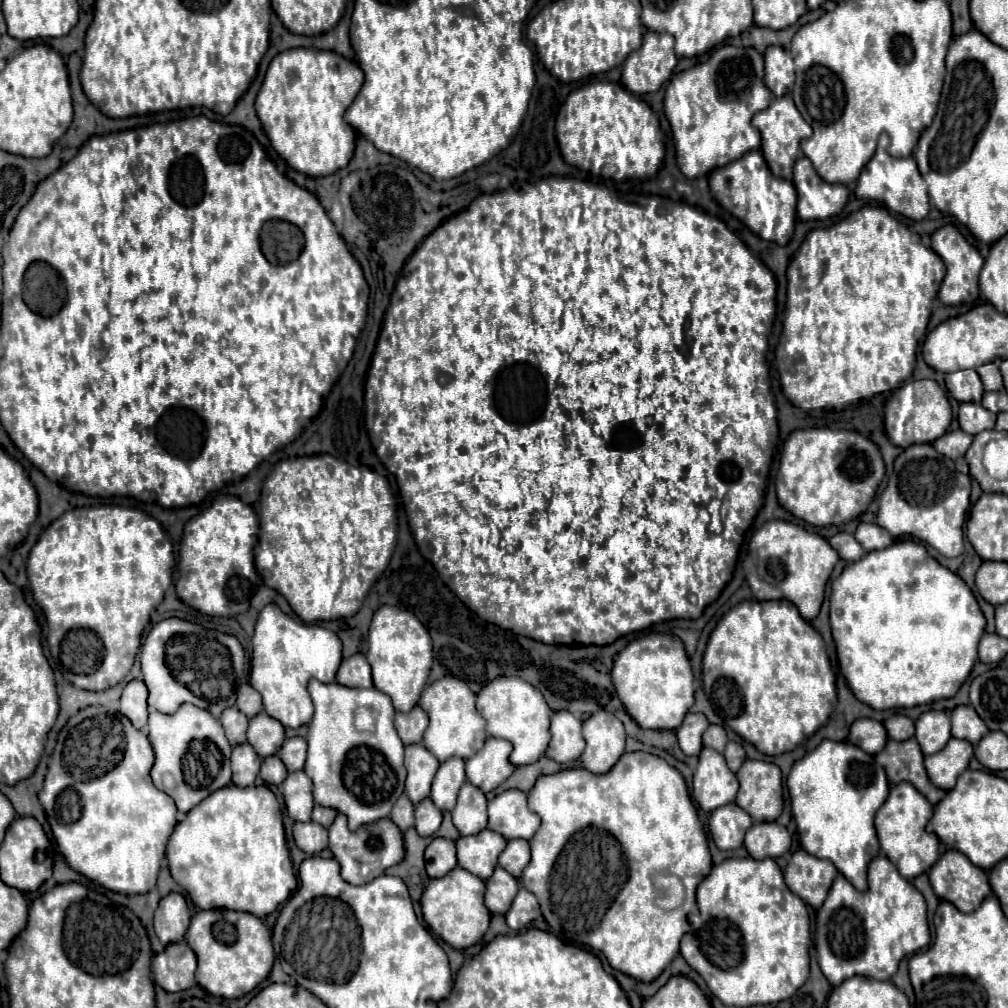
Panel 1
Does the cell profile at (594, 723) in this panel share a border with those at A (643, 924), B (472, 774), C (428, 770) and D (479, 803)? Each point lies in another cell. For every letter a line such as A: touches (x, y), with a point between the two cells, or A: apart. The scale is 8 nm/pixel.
A: touches (601, 774)
B: apart
C: apart
D: apart

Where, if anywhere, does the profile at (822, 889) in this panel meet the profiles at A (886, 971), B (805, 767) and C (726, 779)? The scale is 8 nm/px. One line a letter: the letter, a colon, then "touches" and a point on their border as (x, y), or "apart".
A: touches (827, 893)
B: touches (821, 858)
C: apart

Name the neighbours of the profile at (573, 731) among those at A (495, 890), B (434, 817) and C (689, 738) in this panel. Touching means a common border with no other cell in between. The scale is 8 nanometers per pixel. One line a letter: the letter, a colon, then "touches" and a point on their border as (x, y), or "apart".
A: apart
B: apart
C: apart

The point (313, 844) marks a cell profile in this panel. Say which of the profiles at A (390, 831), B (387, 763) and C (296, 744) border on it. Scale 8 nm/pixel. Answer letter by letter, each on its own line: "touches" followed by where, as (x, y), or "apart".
A: touches (328, 838)
B: apart
C: apart

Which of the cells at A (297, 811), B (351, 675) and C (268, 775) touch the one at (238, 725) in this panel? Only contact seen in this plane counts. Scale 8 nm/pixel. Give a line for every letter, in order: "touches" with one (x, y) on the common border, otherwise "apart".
A: apart
B: apart
C: apart

